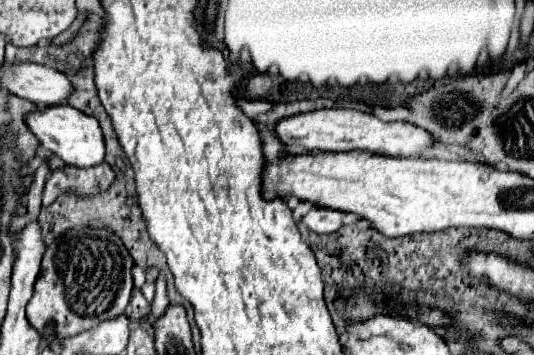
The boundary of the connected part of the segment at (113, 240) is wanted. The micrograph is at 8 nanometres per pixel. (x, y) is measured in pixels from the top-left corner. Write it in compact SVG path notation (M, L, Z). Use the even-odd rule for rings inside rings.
M77 226L55 238L41 260L41 272L27 304L27 318L41 332L53 320L59 338L69 338L125 312L133 290L133 258L121 238L105 226Z

